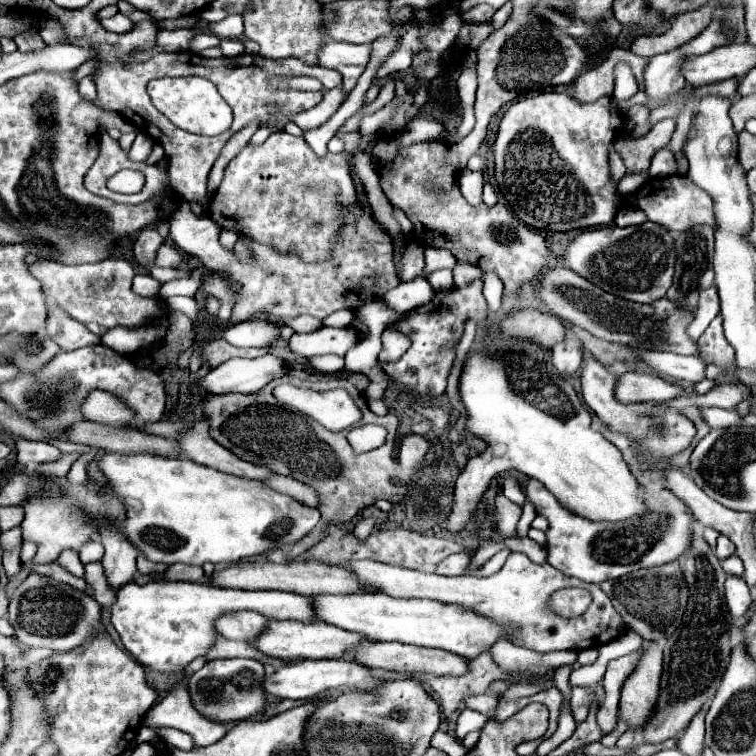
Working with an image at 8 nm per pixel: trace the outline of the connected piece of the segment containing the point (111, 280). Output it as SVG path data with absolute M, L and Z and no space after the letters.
M37 259L29 265L29 273L41 281L47 297L55 299L55 303L75 321L79 323L97 323L103 329L121 327L139 327L149 323L159 311L161 301L147 299L131 291L131 283L135 277L135 269L125 259L105 259L89 265L61 265L51 259Z

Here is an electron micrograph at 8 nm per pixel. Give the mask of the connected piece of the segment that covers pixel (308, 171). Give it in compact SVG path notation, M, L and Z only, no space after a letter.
M273 133L263 145L247 145L225 169L225 177L209 201L209 217L225 231L249 237L257 243L271 245L281 253L297 253L307 263L323 263L329 259L337 235L343 229L343 213L351 211L357 203L357 191L349 175L349 155L317 157L305 139L293 137L289 133Z

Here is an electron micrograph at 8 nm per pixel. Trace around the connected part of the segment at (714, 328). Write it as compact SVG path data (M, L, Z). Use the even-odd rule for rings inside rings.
M717 315L711 321L707 331L697 341L697 347L699 347L697 355L707 365L717 365L717 367L725 369L725 373L721 373L715 379L715 385L739 383L739 377L735 375L735 351L733 351L733 347L729 345L729 341L723 335L723 319L721 319L721 315Z

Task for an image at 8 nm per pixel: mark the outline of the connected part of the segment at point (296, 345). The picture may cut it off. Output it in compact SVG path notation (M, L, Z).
M321 327L313 333L295 333L289 339L289 349L301 357L315 357L315 355L339 355L357 345L361 337L353 327Z

